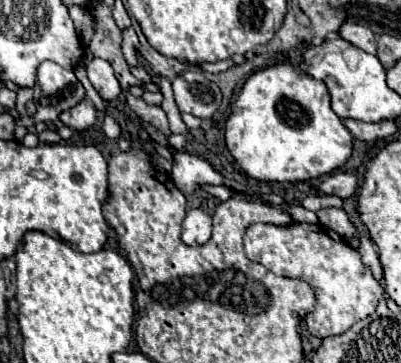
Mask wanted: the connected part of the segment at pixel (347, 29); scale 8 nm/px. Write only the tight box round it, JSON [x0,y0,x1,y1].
[338,22,376,54]

